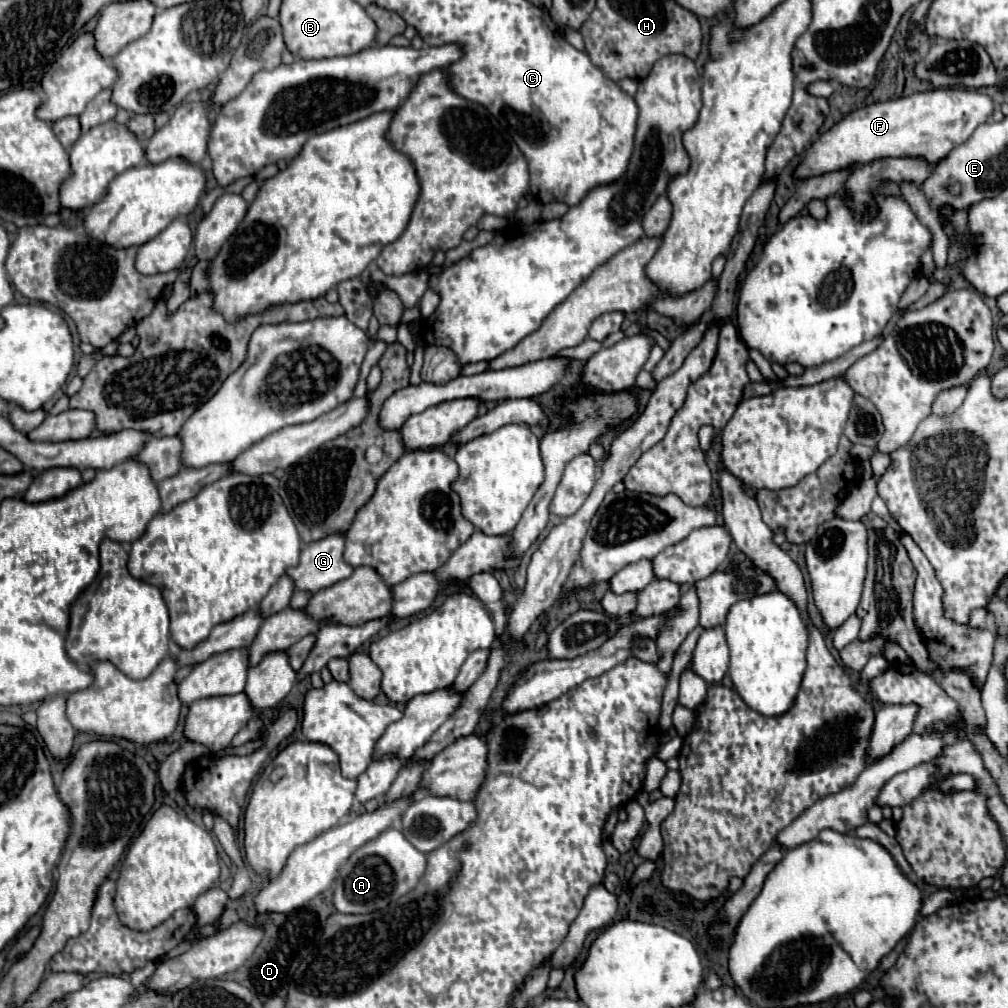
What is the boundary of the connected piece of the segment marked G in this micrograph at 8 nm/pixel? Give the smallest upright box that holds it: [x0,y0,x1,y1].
[286,533,354,593]

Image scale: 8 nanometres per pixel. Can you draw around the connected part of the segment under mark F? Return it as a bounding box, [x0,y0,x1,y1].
[796,89,994,177]

